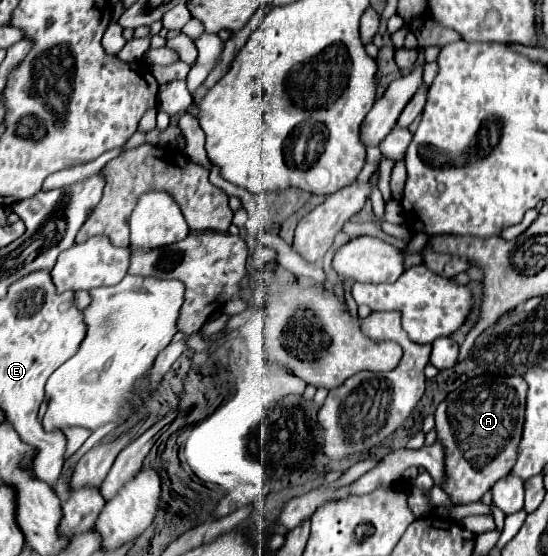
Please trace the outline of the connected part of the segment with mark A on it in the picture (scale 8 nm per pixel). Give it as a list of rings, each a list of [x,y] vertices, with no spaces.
[[[519,375],[511,377],[473,377],[455,391],[451,391],[445,401],[439,403],[435,411],[435,431],[437,439],[445,451],[445,479],[441,489],[449,495],[451,505],[467,505],[479,501],[501,477],[509,475],[517,461],[517,447],[525,423],[525,393],[527,383]]]

